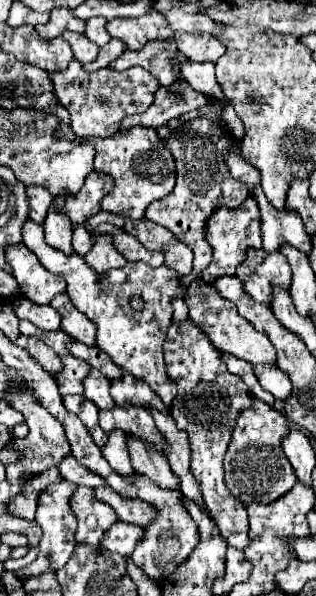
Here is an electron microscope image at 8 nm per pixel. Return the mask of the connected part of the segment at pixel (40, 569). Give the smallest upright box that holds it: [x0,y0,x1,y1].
[16,480,76,578]

